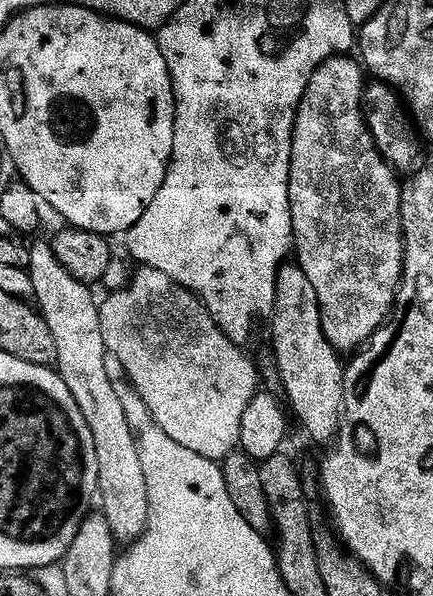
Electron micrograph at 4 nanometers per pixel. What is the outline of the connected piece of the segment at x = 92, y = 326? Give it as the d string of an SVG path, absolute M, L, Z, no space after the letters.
M48 240L32 242L28 270L36 308L47 327L51 327L51 335L55 335L55 368L71 395L75 395L75 403L79 403L91 435L95 435L95 453L99 455L99 505L105 508L103 516L118 542L135 542L149 528L147 475L143 475L143 459L139 459L139 447L131 423L127 423L127 411L123 411L123 403L119 395L115 395L114 378L109 377L111 361L103 339L98 302L93 302L93 293L89 290L92 288L63 267Z

